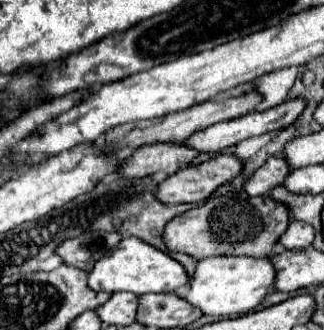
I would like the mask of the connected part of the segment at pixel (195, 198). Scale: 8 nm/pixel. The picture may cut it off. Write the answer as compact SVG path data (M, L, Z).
M221 153L205 163L189 165L163 179L157 187L157 199L167 205L205 201L219 185L231 181L243 169L243 161Z

